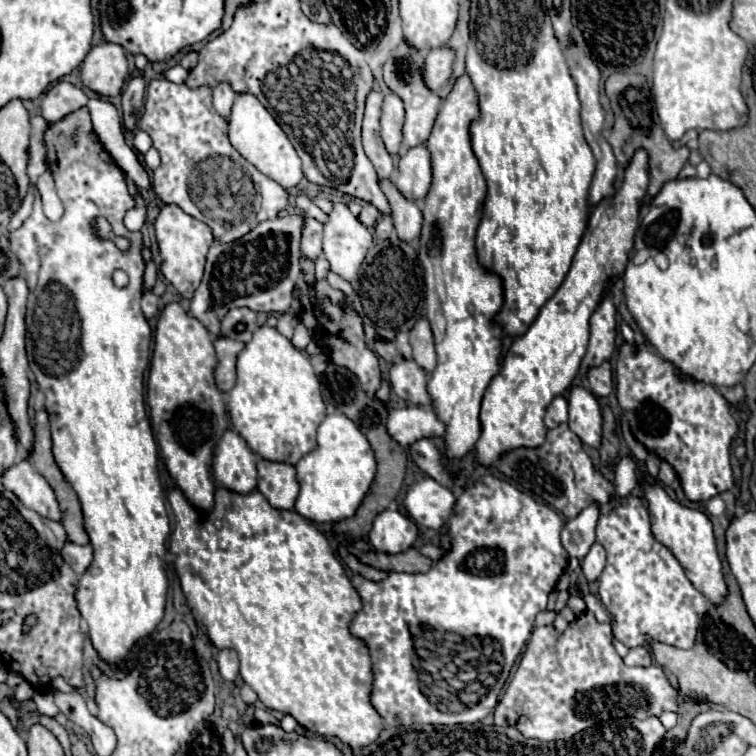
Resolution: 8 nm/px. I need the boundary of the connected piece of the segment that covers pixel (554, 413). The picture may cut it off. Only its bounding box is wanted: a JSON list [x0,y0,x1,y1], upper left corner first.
[544,396,568,428]

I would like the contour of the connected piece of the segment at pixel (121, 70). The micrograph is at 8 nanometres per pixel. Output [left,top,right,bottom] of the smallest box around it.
[82,42,128,96]

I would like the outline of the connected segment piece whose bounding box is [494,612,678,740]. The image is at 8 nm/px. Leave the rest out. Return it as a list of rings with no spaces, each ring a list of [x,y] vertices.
[[[592,612],[580,614],[568,628],[560,634],[554,626],[536,626],[532,638],[521,655],[514,678],[510,680],[506,692],[502,694],[496,710],[494,724],[514,726],[526,738],[536,740],[570,740],[574,734],[596,726],[598,722],[622,716],[650,718],[666,712],[678,712],[678,692],[664,678],[664,668],[652,664],[648,668],[630,668],[622,662],[612,646],[612,626],[598,624]]]

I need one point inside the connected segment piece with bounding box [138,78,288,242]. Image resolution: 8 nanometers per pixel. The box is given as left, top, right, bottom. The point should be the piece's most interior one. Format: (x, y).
(200, 171)

